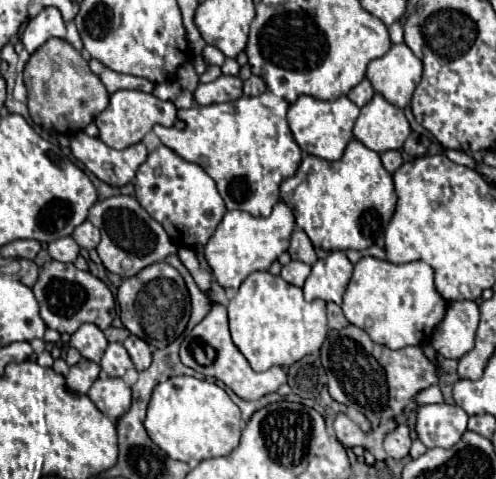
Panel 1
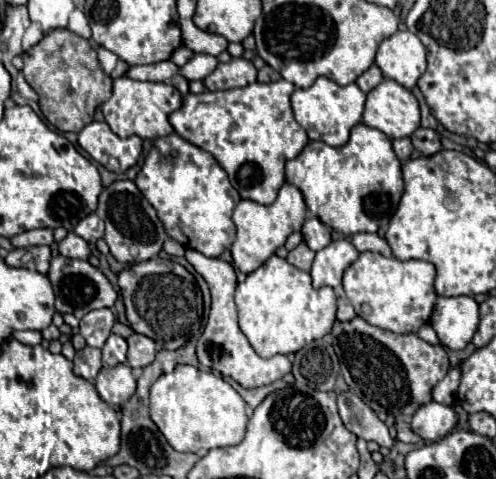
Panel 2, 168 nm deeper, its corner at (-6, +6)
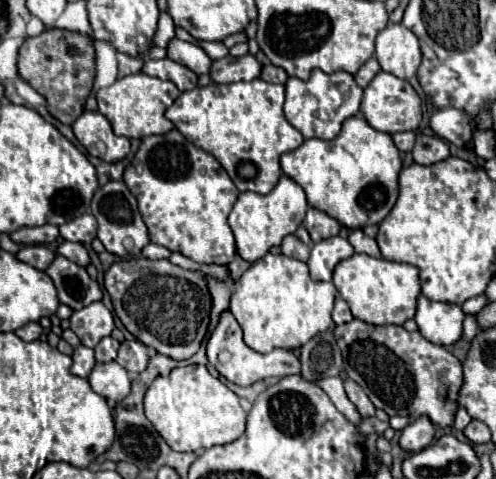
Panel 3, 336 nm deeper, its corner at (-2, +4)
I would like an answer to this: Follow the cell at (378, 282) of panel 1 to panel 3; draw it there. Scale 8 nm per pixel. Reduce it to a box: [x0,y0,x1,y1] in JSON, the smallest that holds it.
[333,254,421,326]

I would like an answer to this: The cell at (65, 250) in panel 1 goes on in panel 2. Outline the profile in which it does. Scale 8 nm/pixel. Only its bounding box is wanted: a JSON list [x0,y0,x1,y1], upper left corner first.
[59,232,91,260]

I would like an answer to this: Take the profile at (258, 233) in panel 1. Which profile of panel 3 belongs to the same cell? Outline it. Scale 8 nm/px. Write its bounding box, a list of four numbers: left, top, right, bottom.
[229,176,307,262]

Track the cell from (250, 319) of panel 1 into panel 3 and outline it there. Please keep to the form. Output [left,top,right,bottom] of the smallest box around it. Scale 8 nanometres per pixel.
[229,252,335,354]

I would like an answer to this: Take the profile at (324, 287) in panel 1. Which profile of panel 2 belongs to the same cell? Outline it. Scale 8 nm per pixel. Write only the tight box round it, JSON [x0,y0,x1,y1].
[311,238,359,296]

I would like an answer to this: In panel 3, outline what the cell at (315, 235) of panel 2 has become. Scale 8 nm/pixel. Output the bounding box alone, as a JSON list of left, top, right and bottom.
[303,206,341,242]

